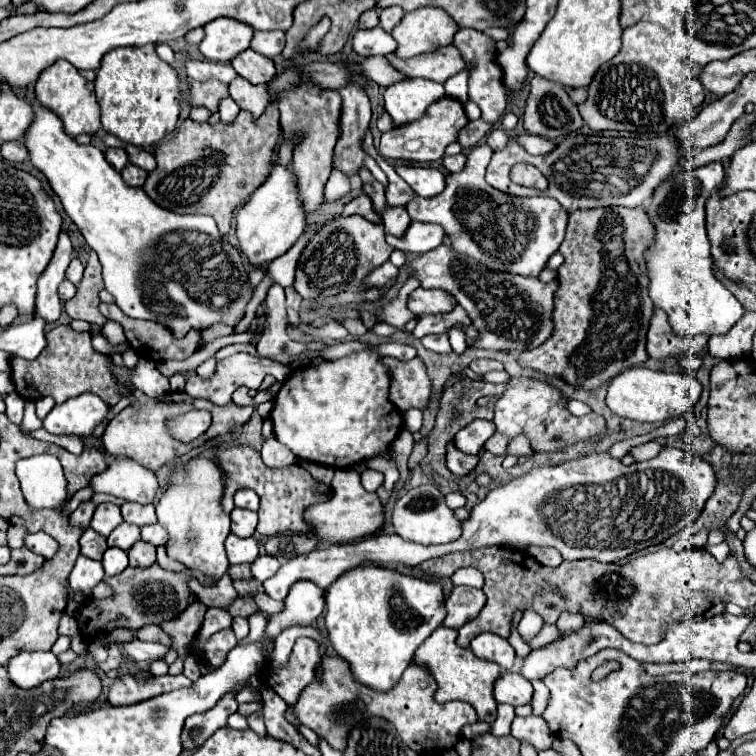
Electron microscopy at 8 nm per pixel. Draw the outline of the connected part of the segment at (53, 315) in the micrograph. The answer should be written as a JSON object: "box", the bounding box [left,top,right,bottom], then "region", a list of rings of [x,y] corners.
{"box":[34,232,72,324],"region":[[[62,232],[50,264],[46,266],[44,274],[40,274],[38,278],[34,316],[42,318],[46,324],[54,324],[60,318],[62,302],[58,298],[58,287],[70,260],[72,260],[72,244],[68,234]]]}

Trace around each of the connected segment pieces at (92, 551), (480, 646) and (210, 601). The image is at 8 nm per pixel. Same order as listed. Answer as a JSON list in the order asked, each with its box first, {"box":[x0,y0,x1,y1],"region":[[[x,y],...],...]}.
[{"box":[80,528,108,560],"region":[[[88,528],[82,538],[80,538],[80,546],[82,546],[82,554],[92,558],[92,560],[102,560],[102,554],[106,552],[108,544],[106,544],[106,538],[96,534],[92,528]]]},{"box":[470,632,516,670],"region":[[[494,632],[478,634],[470,642],[470,648],[478,658],[496,662],[502,670],[510,670],[514,664],[514,658],[516,658],[516,652],[510,646],[510,642],[498,634],[494,634]]]},{"box":[188,573,238,608],"region":[[[225,573],[214,586],[202,586],[195,578],[188,581],[188,586],[207,607],[227,608],[238,597],[228,573]]]}]

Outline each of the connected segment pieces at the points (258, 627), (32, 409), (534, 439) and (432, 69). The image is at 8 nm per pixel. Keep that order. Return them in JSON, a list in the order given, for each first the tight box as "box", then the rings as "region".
[{"box":[240,614,266,644],"region":[[[254,614],[248,618],[250,620],[250,634],[240,642],[240,644],[252,644],[252,642],[258,642],[264,638],[266,634],[266,620],[264,620],[264,614]]]},{"box":[21,402,42,434],"region":[[[26,402],[26,404],[24,404],[21,431],[27,434],[30,431],[36,430],[36,428],[40,428],[40,426],[42,426],[42,420],[36,416],[36,406],[34,406],[34,402]]]},{"box":[486,376,606,454],"region":[[[526,376],[510,378],[506,384],[504,394],[494,402],[494,424],[496,432],[486,440],[486,450],[492,454],[506,454],[508,442],[516,434],[526,434],[530,438],[530,444],[536,452],[554,452],[562,450],[578,440],[588,440],[592,436],[604,434],[606,424],[600,414],[588,414],[588,416],[574,416],[566,408],[566,396],[552,388],[550,384]]]},{"box":[386,44,466,84],"region":[[[454,44],[408,60],[396,58],[396,54],[388,54],[386,58],[394,68],[398,68],[408,78],[428,78],[440,84],[444,84],[450,76],[458,74],[466,66],[460,50],[456,50]]]}]

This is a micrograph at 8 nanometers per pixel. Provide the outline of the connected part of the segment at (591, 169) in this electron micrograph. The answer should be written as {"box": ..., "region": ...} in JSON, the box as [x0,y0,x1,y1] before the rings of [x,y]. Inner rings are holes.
{"box":[486,134,680,212],"region":[[[570,134],[558,148],[546,156],[530,156],[516,138],[510,138],[506,148],[496,150],[488,164],[486,182],[496,190],[510,196],[548,196],[558,200],[568,212],[580,208],[600,206],[642,206],[660,182],[672,174],[672,168],[680,162],[680,144],[672,136],[658,136],[652,140],[644,138],[606,138],[606,136],[582,136]],[[516,162],[532,162],[548,178],[550,186],[546,192],[534,192],[518,186],[510,180],[510,168]]]}

